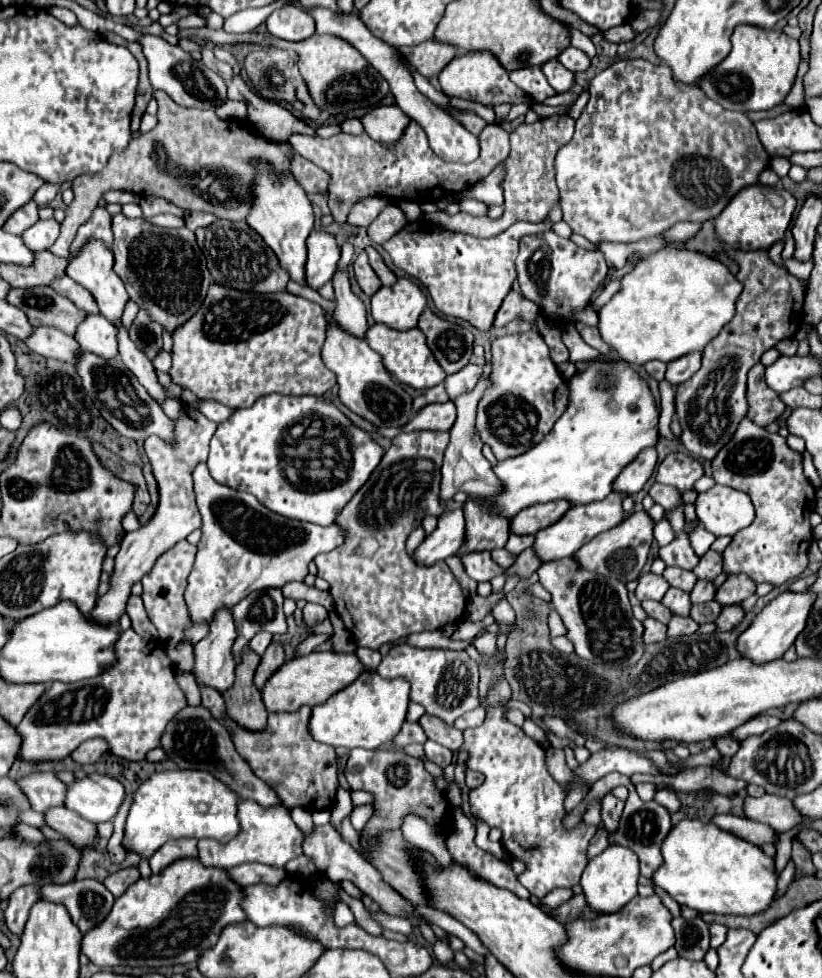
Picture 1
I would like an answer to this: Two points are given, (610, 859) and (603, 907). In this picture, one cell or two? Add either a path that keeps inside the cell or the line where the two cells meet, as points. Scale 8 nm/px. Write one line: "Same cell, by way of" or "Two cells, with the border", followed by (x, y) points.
Same cell, by way of (596, 883)

